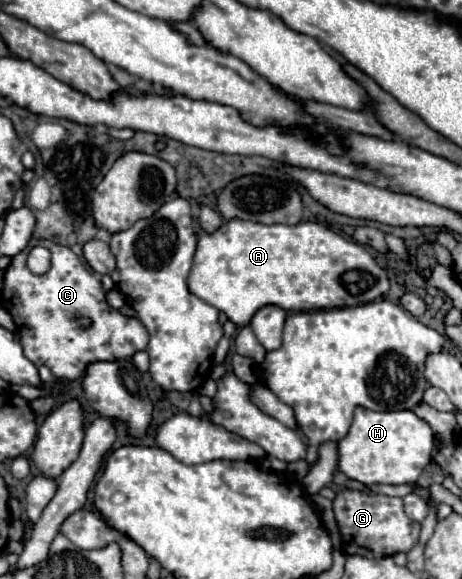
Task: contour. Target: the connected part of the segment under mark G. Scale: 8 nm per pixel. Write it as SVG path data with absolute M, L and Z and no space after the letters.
M340 489L334 499L334 513L346 553L380 559L400 551L408 553L420 539L420 523L406 517L400 497L366 495L352 489Z

